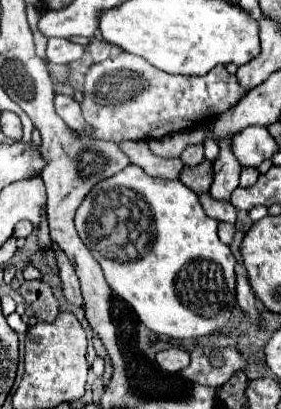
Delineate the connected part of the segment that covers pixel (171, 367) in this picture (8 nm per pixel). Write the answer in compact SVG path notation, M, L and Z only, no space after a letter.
M169 347L165 351L159 351L155 355L155 361L157 365L167 371L167 373L177 373L181 369L185 369L191 361L189 361L189 351L185 351L183 347Z

